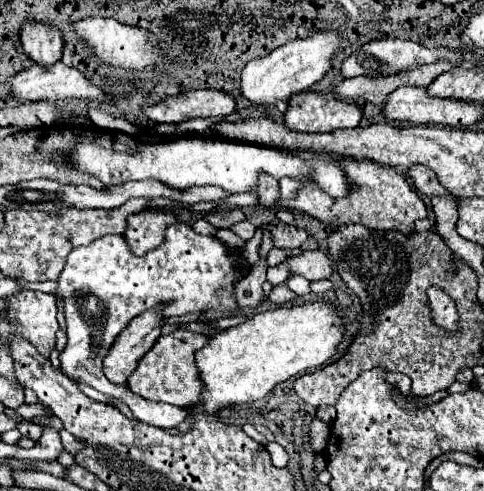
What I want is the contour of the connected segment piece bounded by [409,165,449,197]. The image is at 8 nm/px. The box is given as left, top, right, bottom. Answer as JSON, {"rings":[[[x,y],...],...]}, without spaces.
{"rings":[[[413,165],[409,167],[409,177],[413,181],[413,185],[427,197],[435,197],[435,195],[449,195],[449,191],[445,191],[441,187],[441,183],[437,181],[437,175],[425,167],[425,165]]]}

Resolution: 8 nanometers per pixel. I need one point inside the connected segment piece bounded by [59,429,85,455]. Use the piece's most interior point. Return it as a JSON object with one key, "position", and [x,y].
{"position":[70,442]}

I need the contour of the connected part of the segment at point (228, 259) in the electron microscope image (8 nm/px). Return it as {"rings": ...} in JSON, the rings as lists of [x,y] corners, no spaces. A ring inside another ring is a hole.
{"rings":[[[187,223],[171,225],[165,241],[143,257],[131,255],[123,235],[105,235],[89,247],[73,249],[63,273],[59,275],[57,287],[57,295],[65,301],[69,337],[65,349],[59,353],[59,369],[75,383],[81,381],[101,393],[125,401],[133,415],[143,423],[161,429],[177,427],[189,415],[187,409],[153,403],[133,395],[125,385],[109,383],[103,373],[103,359],[129,321],[159,303],[167,303],[167,317],[209,309],[233,311],[237,307],[235,285],[245,277],[245,273],[235,267],[237,257],[239,255],[229,251],[217,237],[199,235]]]}

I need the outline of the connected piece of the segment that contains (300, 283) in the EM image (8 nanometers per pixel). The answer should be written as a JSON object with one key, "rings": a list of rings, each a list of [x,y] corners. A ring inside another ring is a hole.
{"rings":[[[299,275],[287,279],[287,287],[289,287],[293,293],[297,293],[297,295],[307,295],[307,293],[311,291],[311,289],[309,289],[309,281],[307,281],[305,277],[299,277]]]}

